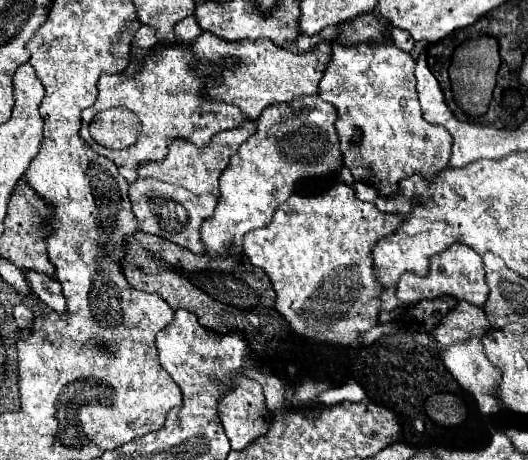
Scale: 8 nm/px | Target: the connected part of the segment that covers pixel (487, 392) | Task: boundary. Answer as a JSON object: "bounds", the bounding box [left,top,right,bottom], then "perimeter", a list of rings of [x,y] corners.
{"bounds":[442,338,502,416],"perimeter":[[[470,338],[468,342],[448,346],[442,352],[442,360],[458,384],[474,396],[482,414],[490,416],[502,410],[494,398],[494,386],[498,384],[500,370],[486,360],[480,338]]]}

